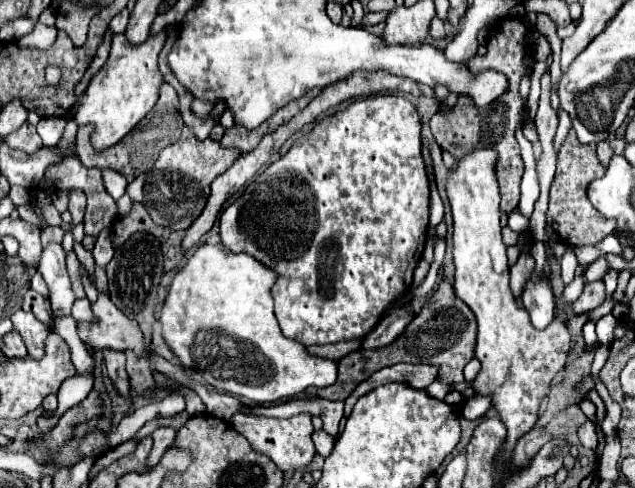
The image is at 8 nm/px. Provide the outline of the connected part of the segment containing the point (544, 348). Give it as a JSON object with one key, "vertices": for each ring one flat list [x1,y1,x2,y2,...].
{"vertices":[[475,149,469,155,463,155,447,175,447,195,453,211,455,293,471,307,479,325,475,357,483,367,473,381,473,389,479,395,493,395,493,405,507,425,507,439,497,457,497,465,503,469,513,451,513,443,535,425,537,407,541,405,541,399,549,395,551,379,565,367,569,331,563,323,557,323,557,319,545,331,533,329,527,311,517,307,509,291,509,267,505,245,501,241,501,197,495,165,495,149]]}

